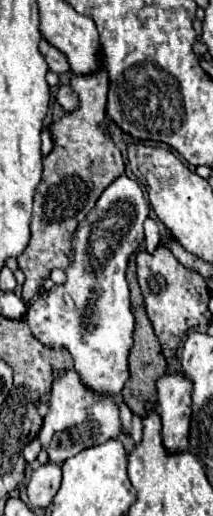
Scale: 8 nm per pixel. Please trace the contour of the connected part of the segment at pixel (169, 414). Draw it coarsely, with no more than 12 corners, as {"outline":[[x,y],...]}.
{"outline":[[157,380],[157,412],[167,452],[187,450],[189,380]]}

